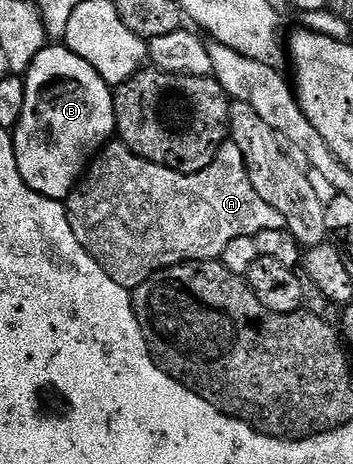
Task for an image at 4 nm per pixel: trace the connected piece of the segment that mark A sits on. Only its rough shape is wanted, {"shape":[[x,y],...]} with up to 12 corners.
{"shape":[[118,140],[65,205],[110,281],[287,229],[230,140],[179,174]]}

